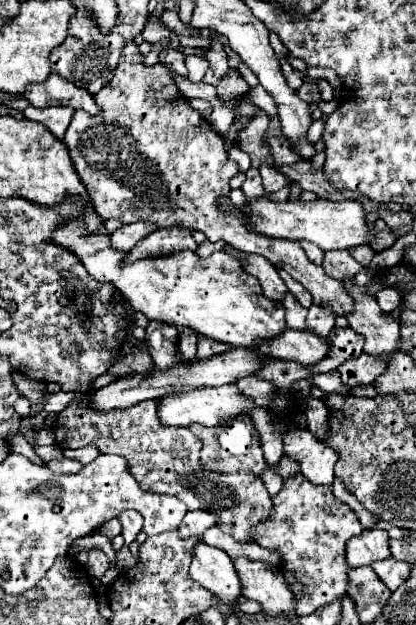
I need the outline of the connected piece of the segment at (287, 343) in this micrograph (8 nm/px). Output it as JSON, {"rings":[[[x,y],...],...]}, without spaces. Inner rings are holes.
{"rings":[[[287,329],[287,335],[279,335],[275,343],[259,343],[259,349],[267,357],[275,357],[281,361],[295,361],[301,365],[317,365],[323,361],[331,345],[325,339],[313,337],[309,331]]]}

